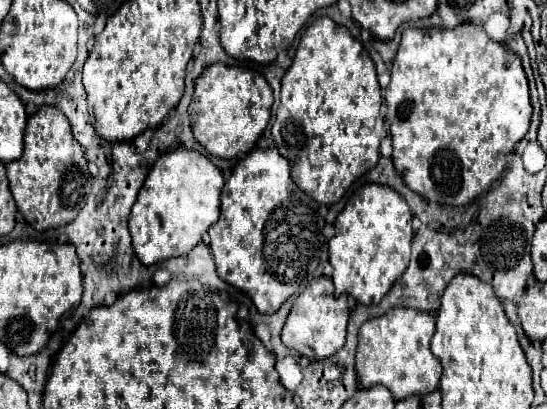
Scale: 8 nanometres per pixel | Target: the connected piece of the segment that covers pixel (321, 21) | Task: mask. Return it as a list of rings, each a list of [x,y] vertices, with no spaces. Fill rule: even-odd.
[[[318,18],[302,34],[292,66],[282,78],[280,106],[272,126],[276,148],[292,162],[292,176],[298,188],[320,204],[336,204],[348,186],[370,170],[380,158],[380,142],[386,138],[382,116],[382,92],[376,80],[376,68],[368,52],[352,38],[346,26],[330,18]]]

